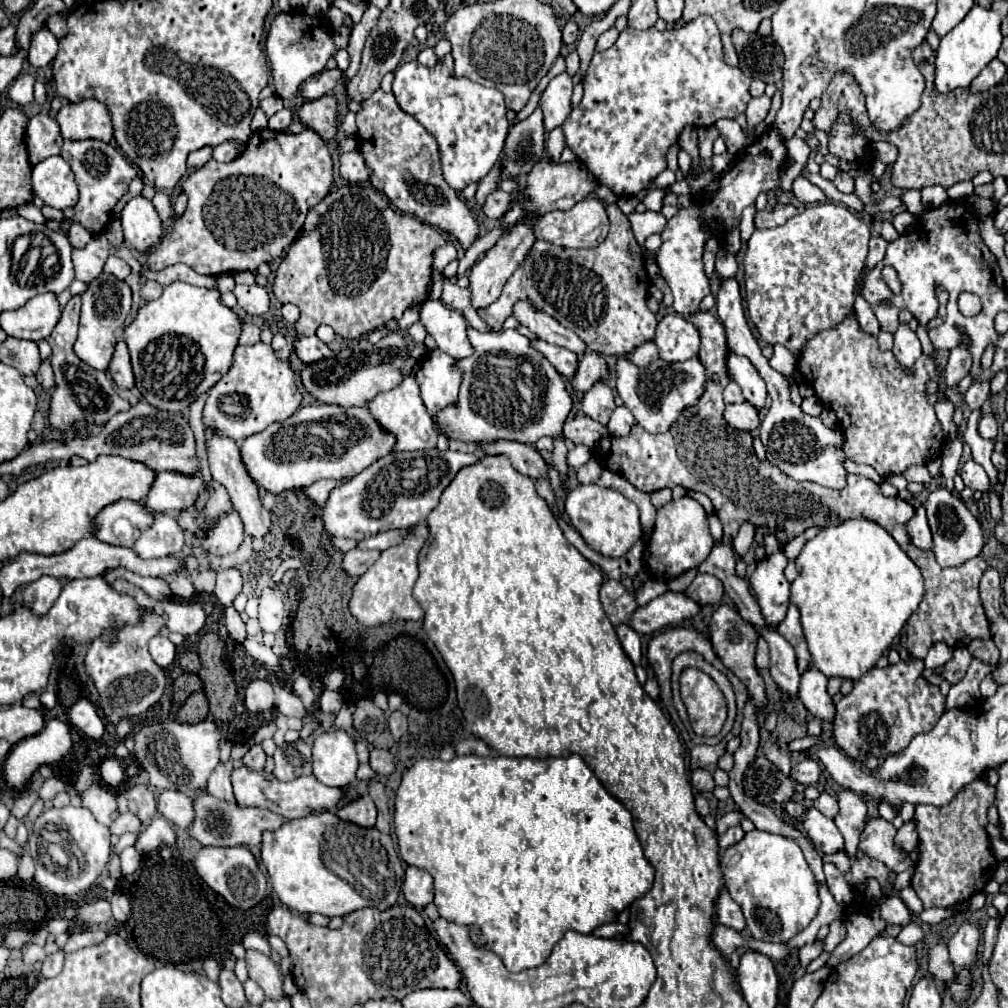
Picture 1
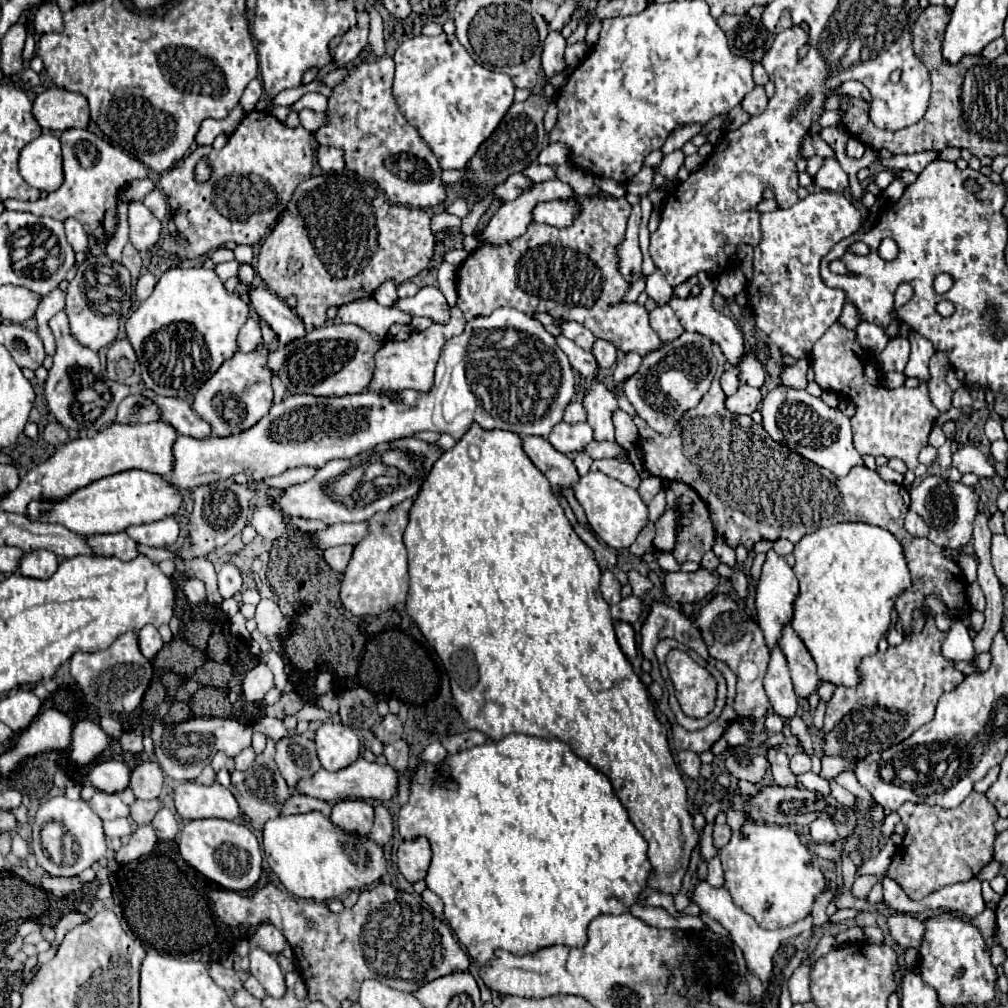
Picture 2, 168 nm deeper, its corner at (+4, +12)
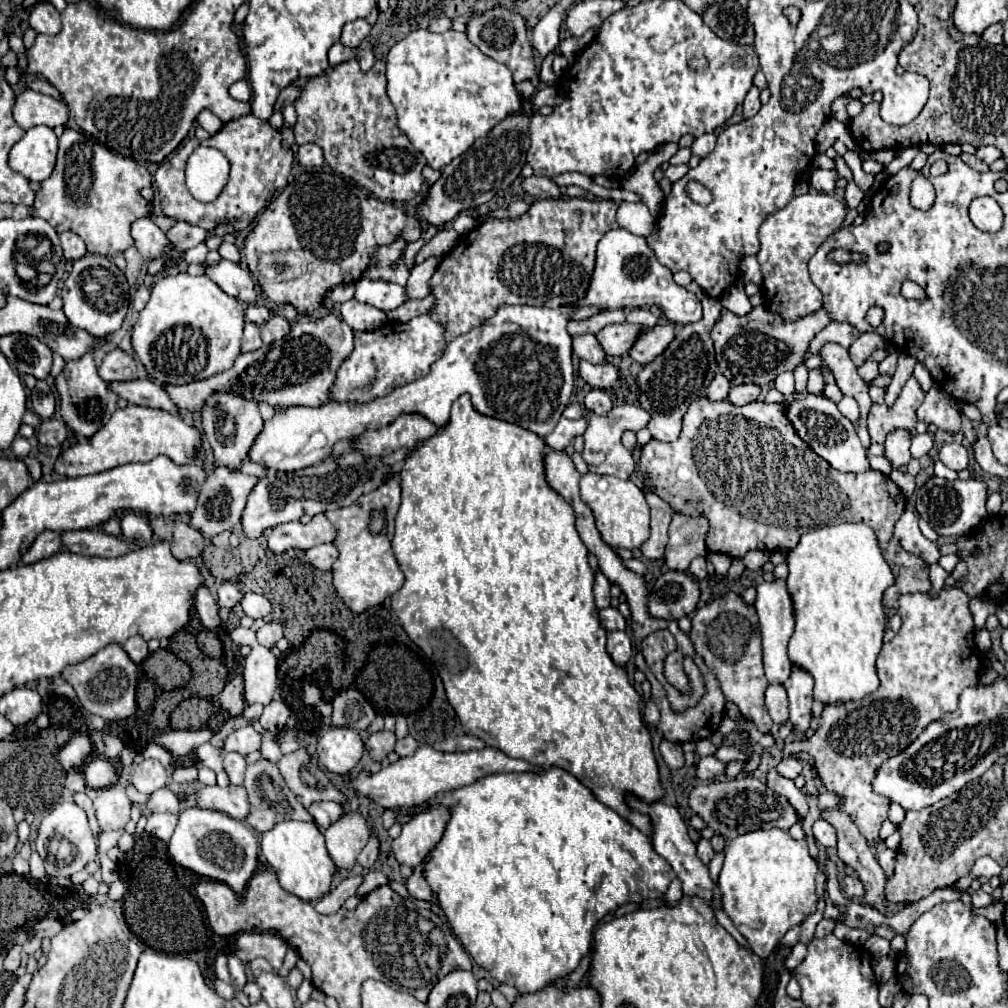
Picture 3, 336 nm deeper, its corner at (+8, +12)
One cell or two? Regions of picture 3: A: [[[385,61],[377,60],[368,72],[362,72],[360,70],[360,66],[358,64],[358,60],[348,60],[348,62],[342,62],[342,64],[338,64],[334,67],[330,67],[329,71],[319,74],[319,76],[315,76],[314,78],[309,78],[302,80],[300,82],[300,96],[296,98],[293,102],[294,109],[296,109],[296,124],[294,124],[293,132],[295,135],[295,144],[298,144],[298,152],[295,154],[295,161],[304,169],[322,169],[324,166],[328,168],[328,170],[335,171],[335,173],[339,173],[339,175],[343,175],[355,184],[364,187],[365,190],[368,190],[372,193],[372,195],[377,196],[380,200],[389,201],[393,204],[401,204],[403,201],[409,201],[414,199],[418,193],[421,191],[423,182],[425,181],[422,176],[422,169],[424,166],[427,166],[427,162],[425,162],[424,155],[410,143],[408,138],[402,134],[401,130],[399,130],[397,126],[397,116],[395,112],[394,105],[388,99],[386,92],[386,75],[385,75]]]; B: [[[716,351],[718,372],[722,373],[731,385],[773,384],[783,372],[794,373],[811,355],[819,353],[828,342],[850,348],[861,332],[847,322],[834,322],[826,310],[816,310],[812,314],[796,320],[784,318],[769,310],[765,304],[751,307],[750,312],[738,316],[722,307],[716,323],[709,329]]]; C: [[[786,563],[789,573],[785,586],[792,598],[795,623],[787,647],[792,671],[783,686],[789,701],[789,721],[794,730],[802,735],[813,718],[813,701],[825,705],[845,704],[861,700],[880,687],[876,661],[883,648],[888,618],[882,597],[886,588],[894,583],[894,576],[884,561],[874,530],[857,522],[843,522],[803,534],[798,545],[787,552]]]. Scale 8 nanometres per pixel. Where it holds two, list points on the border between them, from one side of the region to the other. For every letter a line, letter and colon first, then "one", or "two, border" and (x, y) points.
A: two, border (299, 147), (304, 143), (315, 143), (322, 151), (325, 165)
B: two, border (831, 321), (809, 342), (808, 349), (804, 355), (805, 359)
C: two, border (792, 667), (795, 666), (803, 669), (812, 678), (813, 700)

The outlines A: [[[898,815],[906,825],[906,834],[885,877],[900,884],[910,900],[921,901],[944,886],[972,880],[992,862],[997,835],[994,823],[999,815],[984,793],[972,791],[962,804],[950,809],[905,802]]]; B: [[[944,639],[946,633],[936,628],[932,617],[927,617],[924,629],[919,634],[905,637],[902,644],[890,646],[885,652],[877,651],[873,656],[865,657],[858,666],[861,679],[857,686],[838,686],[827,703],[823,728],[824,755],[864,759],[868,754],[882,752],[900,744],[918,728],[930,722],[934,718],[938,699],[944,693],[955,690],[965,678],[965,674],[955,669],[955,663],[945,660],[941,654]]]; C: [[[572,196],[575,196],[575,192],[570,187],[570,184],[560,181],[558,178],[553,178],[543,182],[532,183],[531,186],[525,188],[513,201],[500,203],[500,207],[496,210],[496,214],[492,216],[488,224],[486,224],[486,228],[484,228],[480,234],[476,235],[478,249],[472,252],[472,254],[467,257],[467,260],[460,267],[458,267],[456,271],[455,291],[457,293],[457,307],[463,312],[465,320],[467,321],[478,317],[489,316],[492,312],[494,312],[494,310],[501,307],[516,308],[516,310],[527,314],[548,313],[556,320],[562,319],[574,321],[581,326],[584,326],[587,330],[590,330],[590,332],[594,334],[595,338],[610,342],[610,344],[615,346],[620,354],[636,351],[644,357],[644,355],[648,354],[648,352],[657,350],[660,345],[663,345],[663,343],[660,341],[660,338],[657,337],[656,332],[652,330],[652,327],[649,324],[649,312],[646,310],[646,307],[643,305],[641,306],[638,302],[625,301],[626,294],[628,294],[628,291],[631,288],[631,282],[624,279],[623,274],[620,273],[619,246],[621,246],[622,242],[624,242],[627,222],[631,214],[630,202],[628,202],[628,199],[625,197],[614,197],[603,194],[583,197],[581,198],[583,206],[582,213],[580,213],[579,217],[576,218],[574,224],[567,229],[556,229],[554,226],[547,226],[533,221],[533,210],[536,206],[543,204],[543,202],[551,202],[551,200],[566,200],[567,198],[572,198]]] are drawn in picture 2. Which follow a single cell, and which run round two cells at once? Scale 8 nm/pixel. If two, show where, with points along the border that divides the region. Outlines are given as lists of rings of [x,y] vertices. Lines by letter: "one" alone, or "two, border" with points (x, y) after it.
A: one
B: one
C: two, border (533, 221), (521, 235), (509, 244), (494, 247), (485, 245), (478, 248)

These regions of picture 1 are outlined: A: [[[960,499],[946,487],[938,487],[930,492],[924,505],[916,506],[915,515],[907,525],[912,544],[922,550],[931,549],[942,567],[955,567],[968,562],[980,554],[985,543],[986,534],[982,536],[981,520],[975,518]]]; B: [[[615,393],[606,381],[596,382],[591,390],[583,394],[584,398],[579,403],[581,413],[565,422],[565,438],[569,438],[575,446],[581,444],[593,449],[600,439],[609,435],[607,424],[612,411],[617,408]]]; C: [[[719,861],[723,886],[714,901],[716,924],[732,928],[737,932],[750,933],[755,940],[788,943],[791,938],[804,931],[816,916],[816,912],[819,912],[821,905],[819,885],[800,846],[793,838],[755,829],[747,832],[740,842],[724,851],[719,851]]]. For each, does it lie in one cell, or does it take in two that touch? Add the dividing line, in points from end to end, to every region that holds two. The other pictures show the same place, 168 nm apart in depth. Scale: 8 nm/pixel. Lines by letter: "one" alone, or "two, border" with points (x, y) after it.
A: two, border (923, 505), (932, 538), (931, 549)
B: two, border (580, 413), (593, 419), (606, 426)
C: two, border (724, 884), (727, 892), (741, 910), (745, 921), (745, 931)

